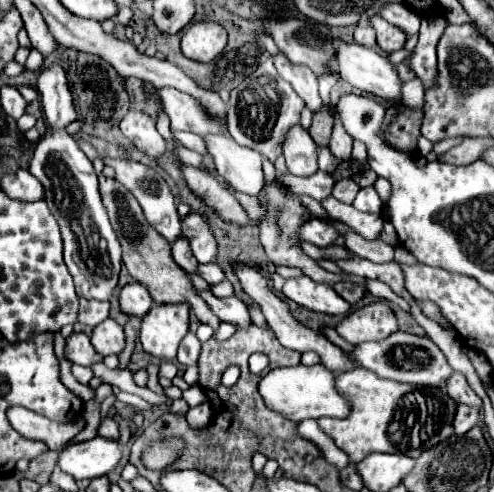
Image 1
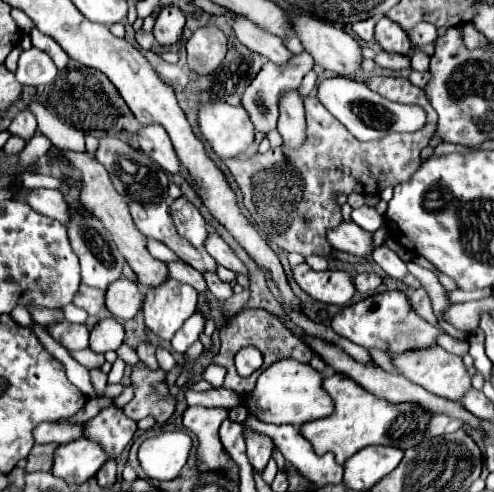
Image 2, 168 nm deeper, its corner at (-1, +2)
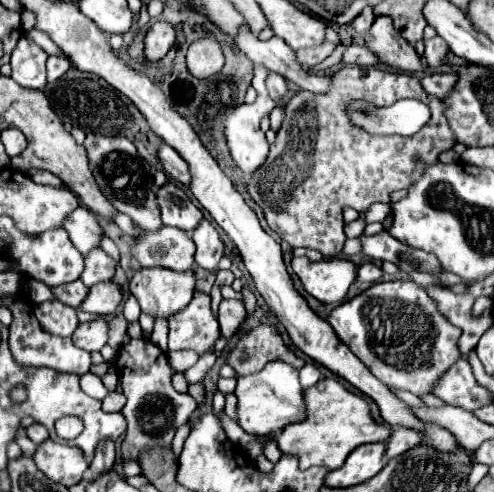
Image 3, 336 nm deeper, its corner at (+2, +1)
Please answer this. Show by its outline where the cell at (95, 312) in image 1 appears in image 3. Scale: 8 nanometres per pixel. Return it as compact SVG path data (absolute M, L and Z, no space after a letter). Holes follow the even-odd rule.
M78 279L78 281L72 281L72 283L68 283L68 285L64 285L64 287L54 287L52 289L54 291L54 295L64 303L64 305L68 305L68 307L80 307L82 305L82 301L86 299L86 295L88 295L88 287Z

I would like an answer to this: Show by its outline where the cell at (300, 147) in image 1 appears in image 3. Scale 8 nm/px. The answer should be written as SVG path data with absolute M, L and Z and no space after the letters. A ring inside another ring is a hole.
M270 73L268 79L266 79L266 87L268 87L268 93L270 97L274 99L276 107L282 107L282 111L286 109L286 101L284 101L284 95L290 91L286 79L282 75L276 75L276 73Z

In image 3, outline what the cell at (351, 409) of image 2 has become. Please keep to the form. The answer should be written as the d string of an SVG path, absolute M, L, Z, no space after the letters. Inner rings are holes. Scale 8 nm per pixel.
M322 379L314 387L304 391L304 401L308 407L308 419L302 423L292 423L284 427L278 435L278 447L282 453L296 455L300 459L300 467L308 469L312 465L322 465L328 469L338 469L344 465L346 457L364 443L388 441L392 429L384 423L378 423L372 413L370 405L362 395L348 391L336 379Z

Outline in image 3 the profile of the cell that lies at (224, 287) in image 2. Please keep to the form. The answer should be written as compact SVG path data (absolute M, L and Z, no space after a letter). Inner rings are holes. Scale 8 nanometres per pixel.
M228 299L228 303L220 303L218 321L220 321L220 331L224 337L234 335L244 319L246 319L246 309L242 301Z

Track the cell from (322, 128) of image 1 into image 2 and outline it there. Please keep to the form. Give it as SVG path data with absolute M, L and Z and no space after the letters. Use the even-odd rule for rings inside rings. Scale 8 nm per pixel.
M369 76L365 78L365 84L389 100L421 104L427 112L427 124L413 134L389 134L381 140L359 142L313 94L309 94L305 96L307 140L299 150L279 146L265 154L257 152L249 160L223 160L243 192L245 206L251 212L255 226L265 232L267 240L275 242L285 252L327 256L331 252L331 246L327 246L327 230L333 230L343 222L337 196L355 192L379 194L387 186L407 182L421 166L419 154L435 136L437 122L437 114L423 90L403 76Z

